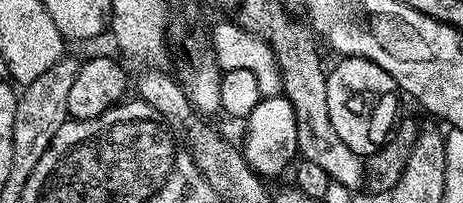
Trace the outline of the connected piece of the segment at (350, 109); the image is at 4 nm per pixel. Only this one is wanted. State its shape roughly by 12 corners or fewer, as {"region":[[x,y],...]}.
{"region":[[346,56],[327,73],[330,122],[361,158],[398,124],[394,78]]}

